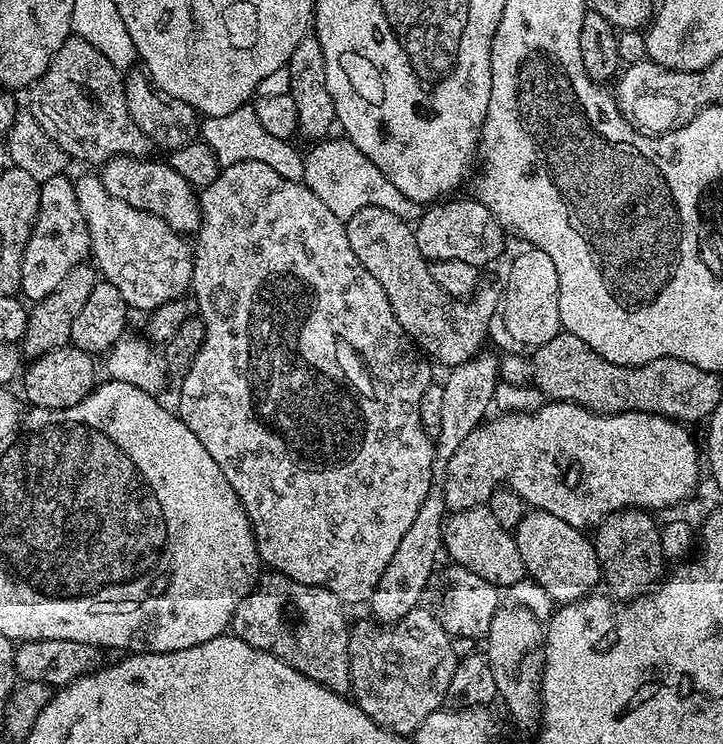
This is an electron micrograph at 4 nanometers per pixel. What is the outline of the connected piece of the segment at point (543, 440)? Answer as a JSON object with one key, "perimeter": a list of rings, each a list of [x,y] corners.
{"perimeter":[[[545,402],[536,412],[510,412],[497,415],[497,420],[489,419],[479,424],[475,430],[458,446],[454,458],[450,458],[450,466],[446,466],[446,502],[452,512],[463,512],[466,508],[484,506],[492,499],[493,492],[501,487],[505,480],[507,487],[517,494],[524,492],[545,492],[548,495],[546,510],[554,514],[554,518],[562,518],[562,522],[570,522],[570,526],[581,530],[592,530],[599,526],[611,512],[619,512],[625,508],[638,508],[641,510],[657,510],[656,508],[672,508],[680,504],[696,488],[700,480],[700,466],[702,470],[702,456],[696,453],[696,444],[687,432],[683,423],[669,420],[666,416],[651,416],[648,412],[620,412],[617,416],[602,416],[598,412],[591,412],[577,404],[561,404]]]}

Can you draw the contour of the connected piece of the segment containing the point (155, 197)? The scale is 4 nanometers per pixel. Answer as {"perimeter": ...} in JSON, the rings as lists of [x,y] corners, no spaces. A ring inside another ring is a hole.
{"perimeter":[[[115,156],[104,161],[98,168],[102,186],[106,186],[106,190],[110,190],[114,198],[122,198],[122,202],[130,202],[130,206],[162,218],[178,233],[199,233],[200,197],[197,189],[192,187],[186,178],[182,178],[182,175],[178,174],[168,162],[159,164],[152,159],[139,156]]]}

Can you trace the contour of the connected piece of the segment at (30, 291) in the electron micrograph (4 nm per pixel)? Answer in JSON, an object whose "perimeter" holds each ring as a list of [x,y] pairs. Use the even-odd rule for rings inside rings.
{"perimeter":[[[67,175],[55,176],[40,185],[40,205],[38,218],[30,242],[26,242],[26,254],[22,254],[22,282],[20,292],[23,299],[35,302],[46,298],[53,290],[58,290],[62,278],[74,270],[74,266],[85,263],[92,250],[92,239],[78,206],[78,194],[75,183]]]}

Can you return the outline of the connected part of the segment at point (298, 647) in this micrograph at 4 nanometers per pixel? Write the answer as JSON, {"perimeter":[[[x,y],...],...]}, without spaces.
{"perimeter":[[[272,574],[269,577],[268,581],[257,583],[252,593],[234,610],[231,635],[260,652],[274,654],[274,658],[286,662],[286,666],[298,670],[298,674],[321,684],[326,690],[351,693],[350,619],[344,613],[344,601],[330,590],[294,582],[289,576]]]}

